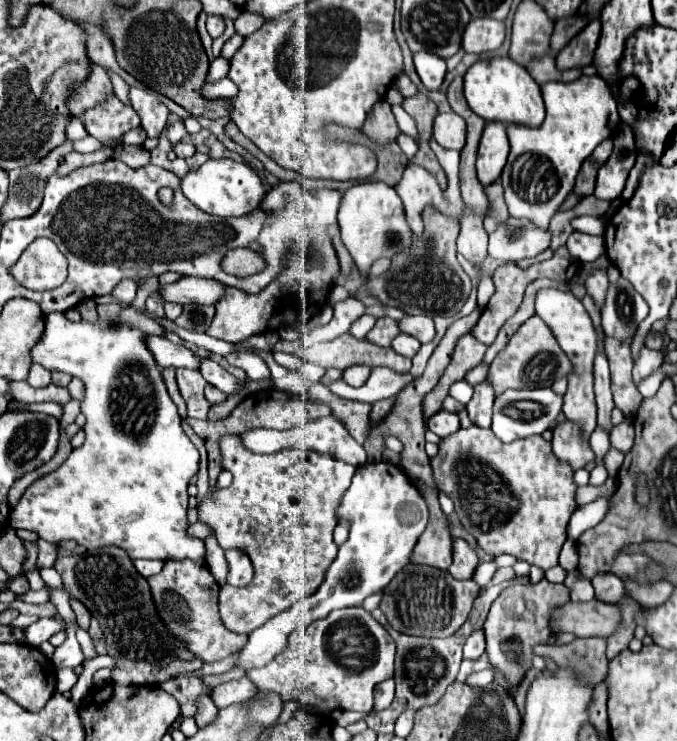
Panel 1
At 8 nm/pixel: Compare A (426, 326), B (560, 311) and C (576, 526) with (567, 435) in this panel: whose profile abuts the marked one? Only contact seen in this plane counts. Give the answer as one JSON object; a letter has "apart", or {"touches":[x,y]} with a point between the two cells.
{"A":"apart","B":{"touches":[580,427]},"C":"apart"}

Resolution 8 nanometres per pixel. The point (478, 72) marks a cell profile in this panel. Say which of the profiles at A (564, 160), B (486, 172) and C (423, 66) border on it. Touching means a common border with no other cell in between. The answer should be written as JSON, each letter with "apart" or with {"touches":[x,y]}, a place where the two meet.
{"A":{"touches":[544,114]},"B":{"touches":[496,121]},"C":"apart"}

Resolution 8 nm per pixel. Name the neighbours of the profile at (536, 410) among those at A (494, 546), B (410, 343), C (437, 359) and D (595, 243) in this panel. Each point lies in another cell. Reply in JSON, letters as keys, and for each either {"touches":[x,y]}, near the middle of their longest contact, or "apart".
{"A":{"touches":[514,439]},"B":"apart","C":"apart","D":"apart"}

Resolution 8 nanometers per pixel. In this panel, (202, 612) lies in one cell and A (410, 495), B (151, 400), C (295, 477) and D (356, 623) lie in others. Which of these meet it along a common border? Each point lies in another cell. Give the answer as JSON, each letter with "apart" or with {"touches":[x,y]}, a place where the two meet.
{"A":{"touches":[244,643]},"B":{"touches":[184,558]},"C":{"touches":[221,618]},"D":"apart"}

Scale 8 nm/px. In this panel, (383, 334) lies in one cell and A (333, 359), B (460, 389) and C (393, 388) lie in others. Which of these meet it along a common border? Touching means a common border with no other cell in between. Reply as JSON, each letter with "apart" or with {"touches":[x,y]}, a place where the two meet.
{"A":{"touches":[376,343]},"B":"apart","C":"apart"}

